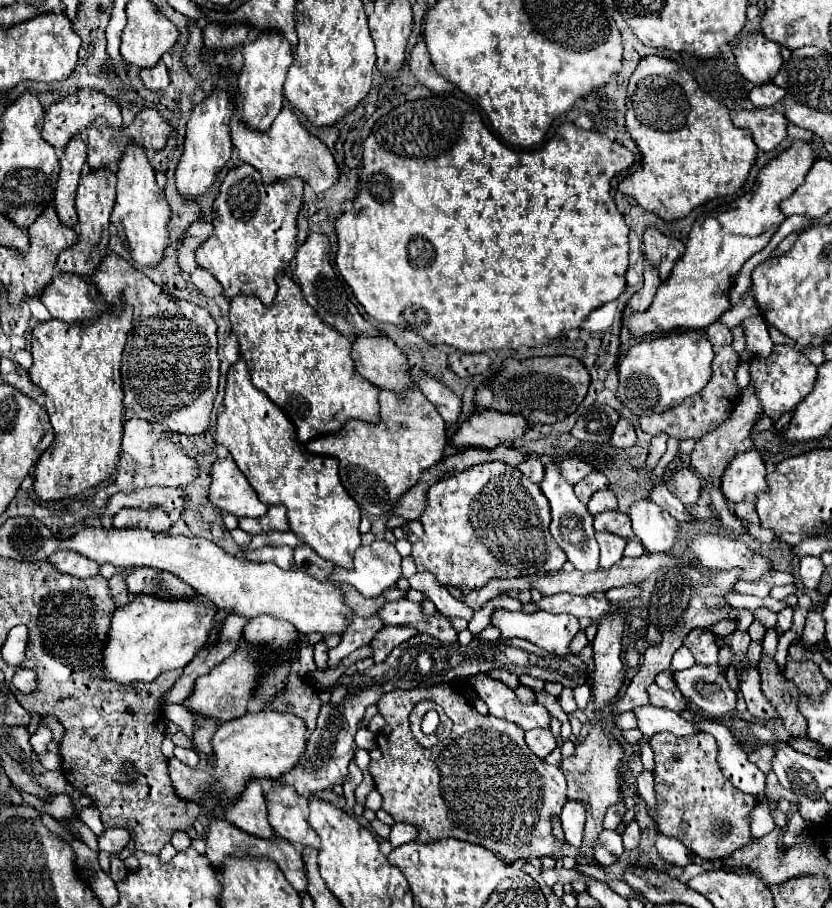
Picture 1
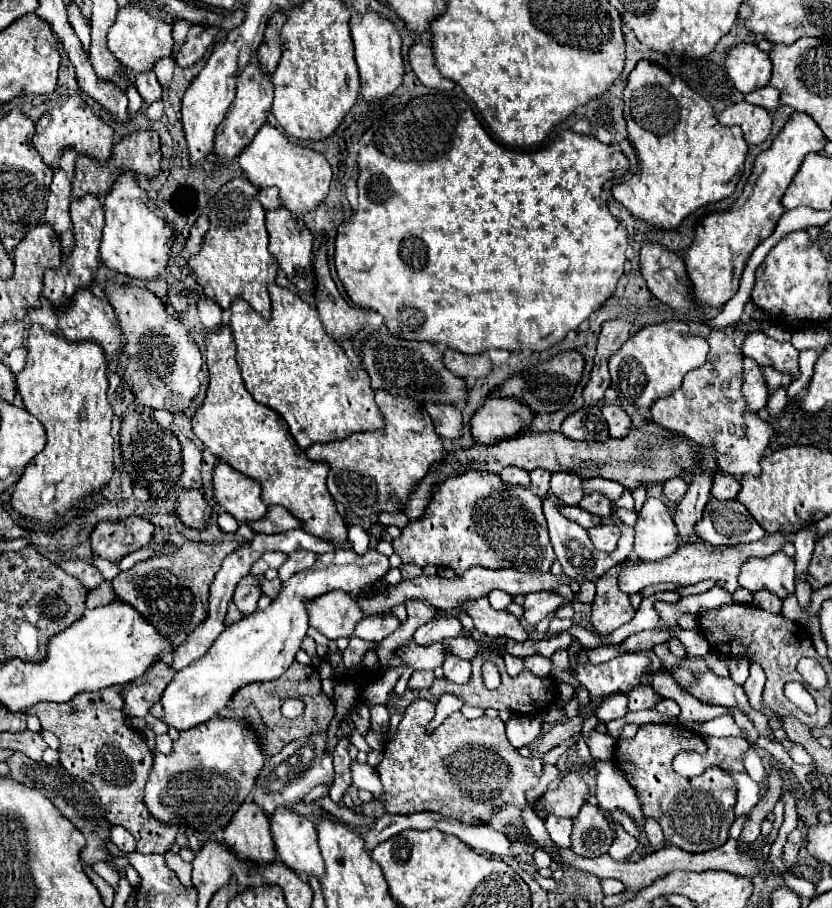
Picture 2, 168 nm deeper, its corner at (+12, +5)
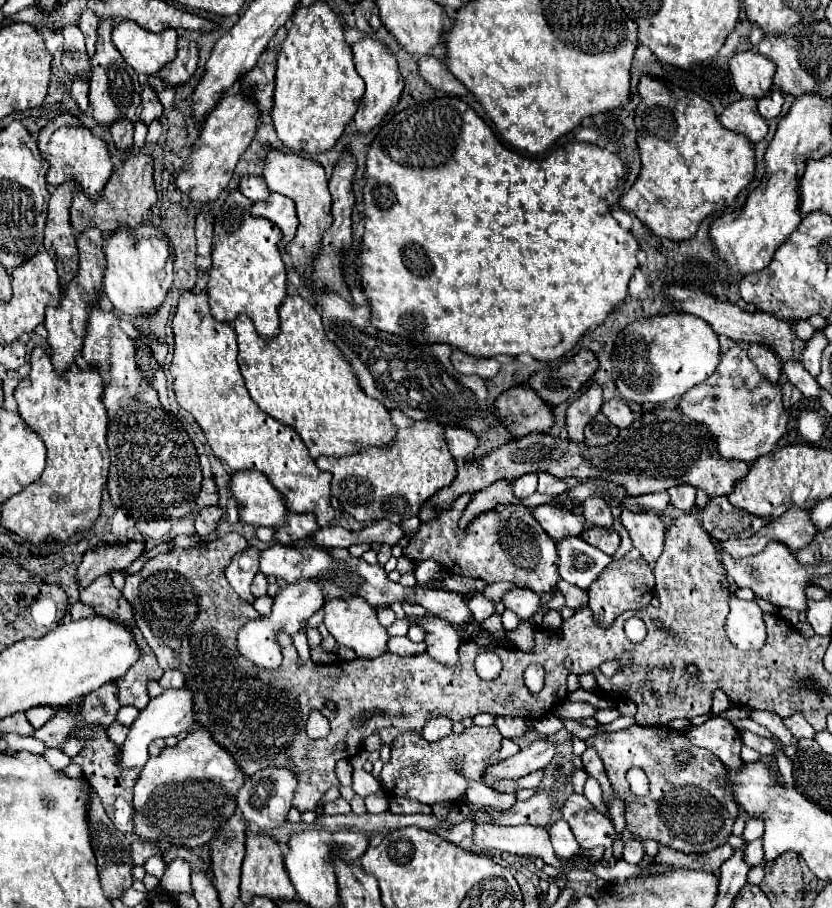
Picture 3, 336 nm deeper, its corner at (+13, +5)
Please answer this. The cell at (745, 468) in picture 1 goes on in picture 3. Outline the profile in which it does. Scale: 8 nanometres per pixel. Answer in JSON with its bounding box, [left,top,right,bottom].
[677,344,787,460]

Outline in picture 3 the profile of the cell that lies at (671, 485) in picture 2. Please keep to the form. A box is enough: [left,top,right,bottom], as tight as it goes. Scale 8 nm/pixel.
[667,484,695,510]

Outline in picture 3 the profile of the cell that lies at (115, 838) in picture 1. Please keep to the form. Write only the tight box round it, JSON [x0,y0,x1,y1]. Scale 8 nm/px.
[131,840,159,866]

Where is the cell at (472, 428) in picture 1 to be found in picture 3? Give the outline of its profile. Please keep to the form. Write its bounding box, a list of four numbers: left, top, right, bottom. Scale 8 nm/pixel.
[493,386,553,438]

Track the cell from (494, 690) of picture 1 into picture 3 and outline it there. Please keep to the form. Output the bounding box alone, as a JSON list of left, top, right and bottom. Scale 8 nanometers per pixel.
[419,620,459,666]

